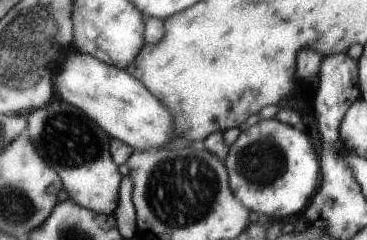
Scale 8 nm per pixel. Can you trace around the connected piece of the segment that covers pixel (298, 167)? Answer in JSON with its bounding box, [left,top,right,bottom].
[225,117,321,221]

